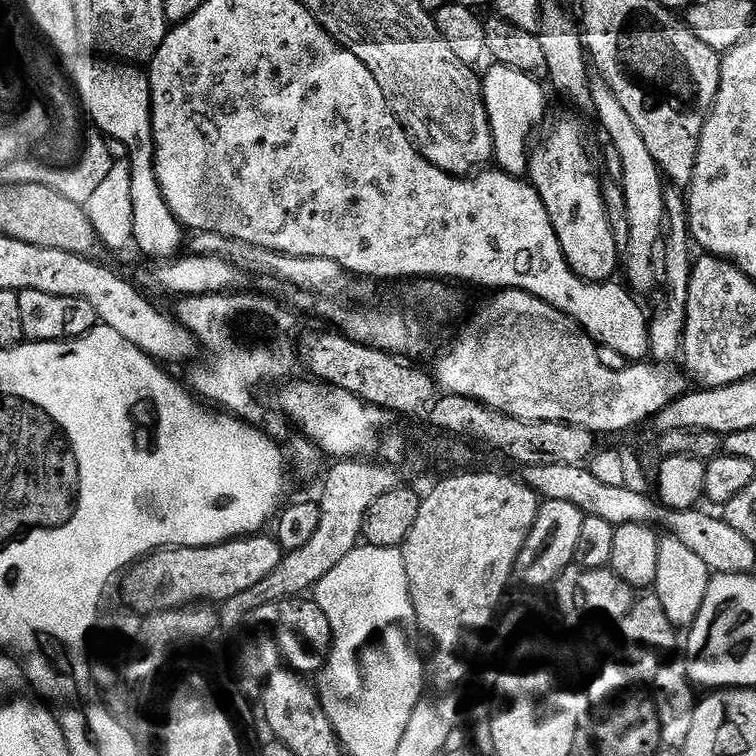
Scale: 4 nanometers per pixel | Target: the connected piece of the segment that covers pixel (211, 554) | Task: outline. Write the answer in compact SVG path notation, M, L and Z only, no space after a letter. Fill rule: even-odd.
M249 534L237 536L235 540L227 540L224 544L215 544L209 548L165 548L157 550L147 558L141 559L135 566L127 569L124 580L124 600L139 614L165 612L170 608L187 608L197 602L223 602L234 598L234 594L242 594L242 590L250 590L250 586L258 586L262 578L266 578L282 562L285 550L275 535Z

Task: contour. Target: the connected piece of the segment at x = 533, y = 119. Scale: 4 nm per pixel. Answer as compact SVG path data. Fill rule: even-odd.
M493 63L492 69L488 73L483 73L482 83L484 85L484 101L486 110L490 118L490 130L492 131L492 150L494 160L499 171L511 176L523 177L528 172L528 162L530 159L530 143L528 139L532 136L532 131L540 124L540 119L544 116L544 88L545 85L539 80L530 78L518 70L510 70L510 66L502 66Z

